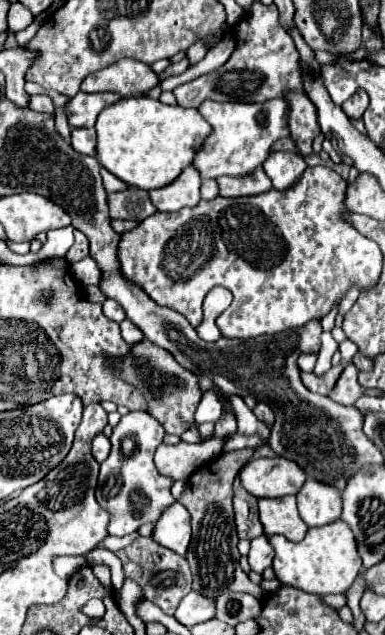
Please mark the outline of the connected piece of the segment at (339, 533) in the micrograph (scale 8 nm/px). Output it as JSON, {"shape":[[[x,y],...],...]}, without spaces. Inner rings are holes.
{"shape":[[[335,521],[323,527],[313,527],[307,531],[301,543],[291,543],[289,539],[281,535],[269,537],[269,541],[275,549],[273,569],[275,569],[277,579],[281,583],[293,585],[307,593],[315,593],[315,595],[345,593],[361,571],[361,555],[357,551],[357,541],[345,521]]]}

